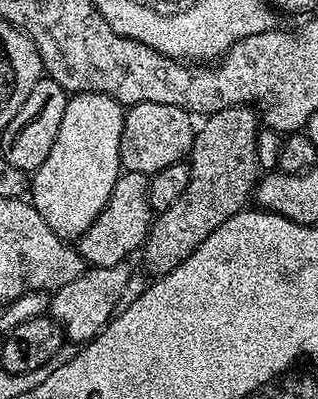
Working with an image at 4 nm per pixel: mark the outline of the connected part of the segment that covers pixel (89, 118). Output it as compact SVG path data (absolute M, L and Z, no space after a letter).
M74 94L66 104L66 116L62 116L62 124L58 128L58 136L54 140L54 148L50 148L50 156L42 160L42 164L30 178L30 201L32 207L54 228L58 237L65 240L79 240L94 224L98 212L106 208L110 200L110 192L114 192L114 184L120 179L120 141L122 140L122 124L126 110L120 103L105 94Z

